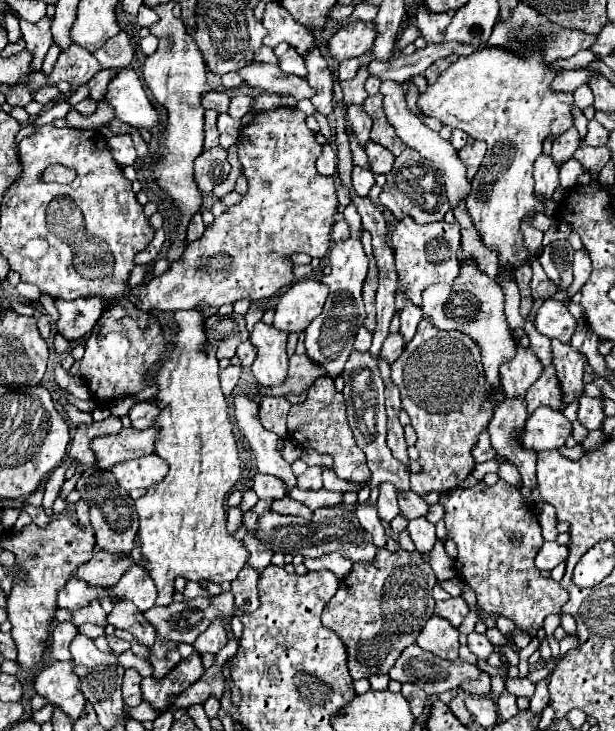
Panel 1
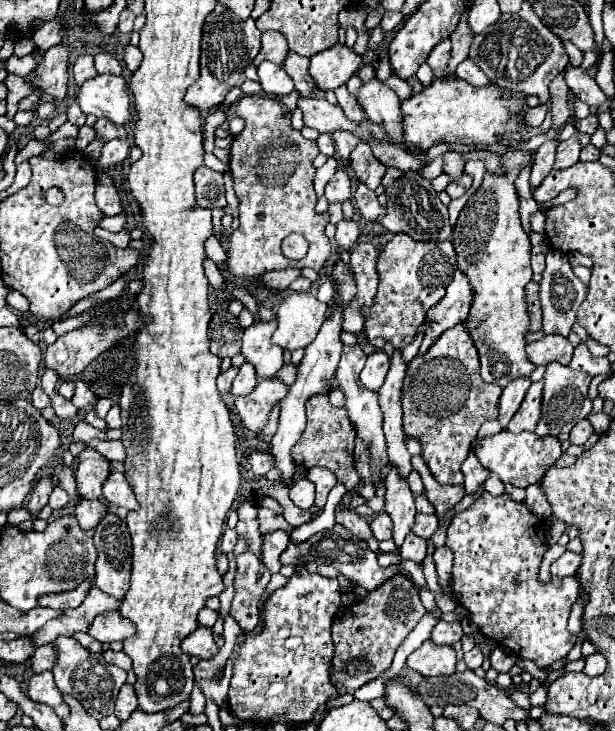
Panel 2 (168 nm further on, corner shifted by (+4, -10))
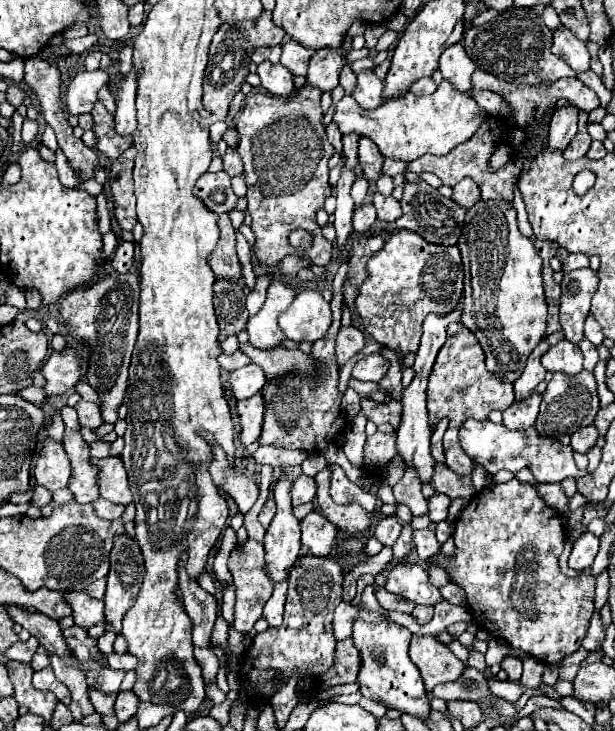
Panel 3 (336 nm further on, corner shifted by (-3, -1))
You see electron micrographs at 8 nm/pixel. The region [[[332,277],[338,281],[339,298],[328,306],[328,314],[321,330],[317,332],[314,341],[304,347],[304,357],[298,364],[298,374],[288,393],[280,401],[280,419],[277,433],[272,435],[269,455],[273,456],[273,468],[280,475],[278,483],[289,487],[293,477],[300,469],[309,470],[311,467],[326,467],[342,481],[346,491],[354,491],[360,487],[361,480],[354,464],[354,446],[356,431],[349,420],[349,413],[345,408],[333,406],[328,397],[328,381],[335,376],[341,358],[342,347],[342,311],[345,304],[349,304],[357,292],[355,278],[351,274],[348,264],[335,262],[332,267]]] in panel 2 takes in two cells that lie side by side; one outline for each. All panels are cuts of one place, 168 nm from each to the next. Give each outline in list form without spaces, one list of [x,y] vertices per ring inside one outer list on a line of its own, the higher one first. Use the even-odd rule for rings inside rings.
[[[335,262],[332,267],[332,277],[338,281],[338,287],[340,291],[339,298],[334,300],[330,306],[328,306],[328,314],[326,320],[323,323],[321,330],[317,332],[314,341],[309,344],[308,347],[304,347],[304,357],[298,364],[298,374],[291,388],[288,389],[288,393],[280,401],[280,419],[279,428],[277,433],[272,435],[271,447],[269,447],[269,455],[273,456],[273,468],[277,469],[280,475],[278,483],[282,483],[282,486],[289,487],[293,483],[293,477],[300,471],[299,466],[293,462],[292,448],[294,444],[299,441],[303,431],[306,429],[306,401],[308,401],[312,395],[318,393],[328,393],[328,381],[335,376],[335,370],[338,367],[339,360],[341,358],[342,347],[340,336],[342,335],[341,323],[342,323],[342,311],[345,304],[349,304],[357,292],[355,285],[355,278],[351,274],[351,267],[348,264]]]
[[[318,393],[306,401],[306,429],[299,441],[292,448],[292,459],[299,469],[309,470],[311,467],[326,467],[342,481],[346,491],[354,491],[360,487],[361,480],[354,464],[354,446],[356,431],[349,420],[349,413],[345,408],[333,406],[327,393]]]

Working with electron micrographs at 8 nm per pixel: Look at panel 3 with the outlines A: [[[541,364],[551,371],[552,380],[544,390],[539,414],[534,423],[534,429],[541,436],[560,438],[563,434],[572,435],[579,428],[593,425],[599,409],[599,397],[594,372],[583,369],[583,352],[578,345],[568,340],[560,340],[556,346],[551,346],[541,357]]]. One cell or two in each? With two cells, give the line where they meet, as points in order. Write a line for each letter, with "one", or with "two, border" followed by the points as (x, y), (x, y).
A: two, border (582, 369), (573, 374), (553, 373)

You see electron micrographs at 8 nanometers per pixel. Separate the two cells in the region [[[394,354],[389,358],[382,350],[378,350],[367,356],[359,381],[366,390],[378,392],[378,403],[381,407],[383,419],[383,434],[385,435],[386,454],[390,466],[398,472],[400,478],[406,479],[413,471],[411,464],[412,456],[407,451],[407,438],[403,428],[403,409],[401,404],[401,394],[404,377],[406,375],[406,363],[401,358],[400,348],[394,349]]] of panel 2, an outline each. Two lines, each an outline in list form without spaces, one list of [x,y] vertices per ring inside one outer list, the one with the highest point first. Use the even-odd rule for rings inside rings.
[[[400,348],[394,349],[390,357],[390,368],[384,383],[378,391],[378,403],[383,419],[386,454],[390,466],[398,472],[400,478],[406,479],[413,471],[412,456],[407,451],[407,438],[403,428],[403,409],[401,394],[406,363],[401,358]]]
[[[378,350],[367,356],[359,381],[366,390],[378,392],[384,383],[390,368],[390,358],[384,351]]]

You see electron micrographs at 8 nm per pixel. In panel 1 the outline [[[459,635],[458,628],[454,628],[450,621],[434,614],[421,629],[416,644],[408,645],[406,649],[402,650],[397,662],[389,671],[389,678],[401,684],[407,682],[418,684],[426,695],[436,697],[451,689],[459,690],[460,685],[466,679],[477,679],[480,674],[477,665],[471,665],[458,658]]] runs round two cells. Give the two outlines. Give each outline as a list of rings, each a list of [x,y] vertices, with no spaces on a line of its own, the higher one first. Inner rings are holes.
[[[434,614],[421,629],[416,644],[441,659],[453,661],[458,658],[459,635],[458,628],[454,628],[450,621]]]
[[[417,644],[408,645],[406,649],[402,650],[402,653],[393,665],[393,668],[389,671],[389,678],[398,681],[401,684],[413,683],[421,686],[421,689],[425,691],[426,695],[437,695],[450,691],[451,689],[459,690],[460,685],[466,679],[477,679],[480,674],[480,669],[477,665],[467,663],[466,661],[457,658],[453,661],[447,659],[441,659],[434,653],[421,649]]]

